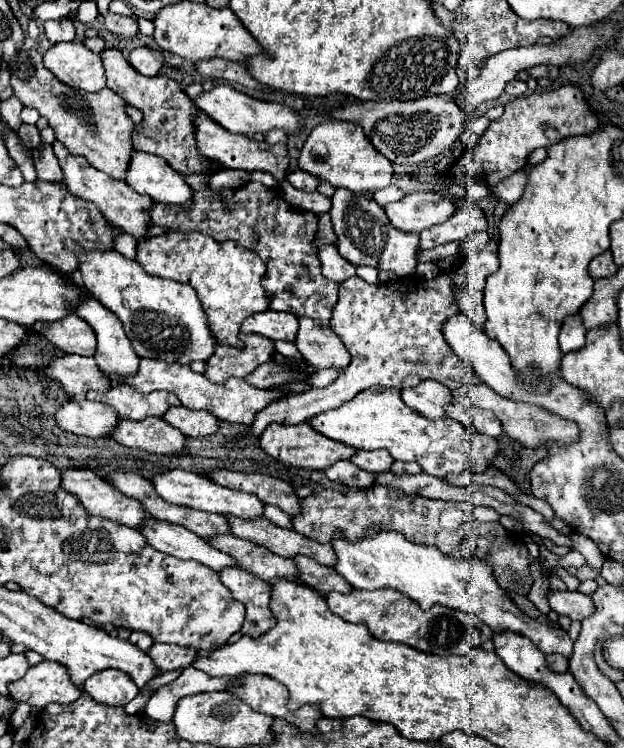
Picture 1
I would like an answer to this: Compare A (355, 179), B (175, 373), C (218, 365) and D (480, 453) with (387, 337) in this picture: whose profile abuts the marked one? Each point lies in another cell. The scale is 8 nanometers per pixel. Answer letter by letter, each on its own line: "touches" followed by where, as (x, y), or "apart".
A: apart
B: touches (260, 410)
C: apart
D: touches (352, 396)

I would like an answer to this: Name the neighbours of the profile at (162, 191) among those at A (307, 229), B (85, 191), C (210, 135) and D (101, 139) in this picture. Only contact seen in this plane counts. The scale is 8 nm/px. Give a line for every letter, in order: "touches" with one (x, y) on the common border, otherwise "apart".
A: touches (175, 203)
B: touches (137, 191)
C: apart
D: touches (127, 165)

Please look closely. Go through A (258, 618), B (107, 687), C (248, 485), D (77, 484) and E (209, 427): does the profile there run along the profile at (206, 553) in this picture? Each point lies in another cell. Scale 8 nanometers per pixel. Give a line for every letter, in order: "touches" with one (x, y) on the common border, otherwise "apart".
A: touches (226, 567)
B: apart
C: apart
D: touches (142, 520)
E: apart

